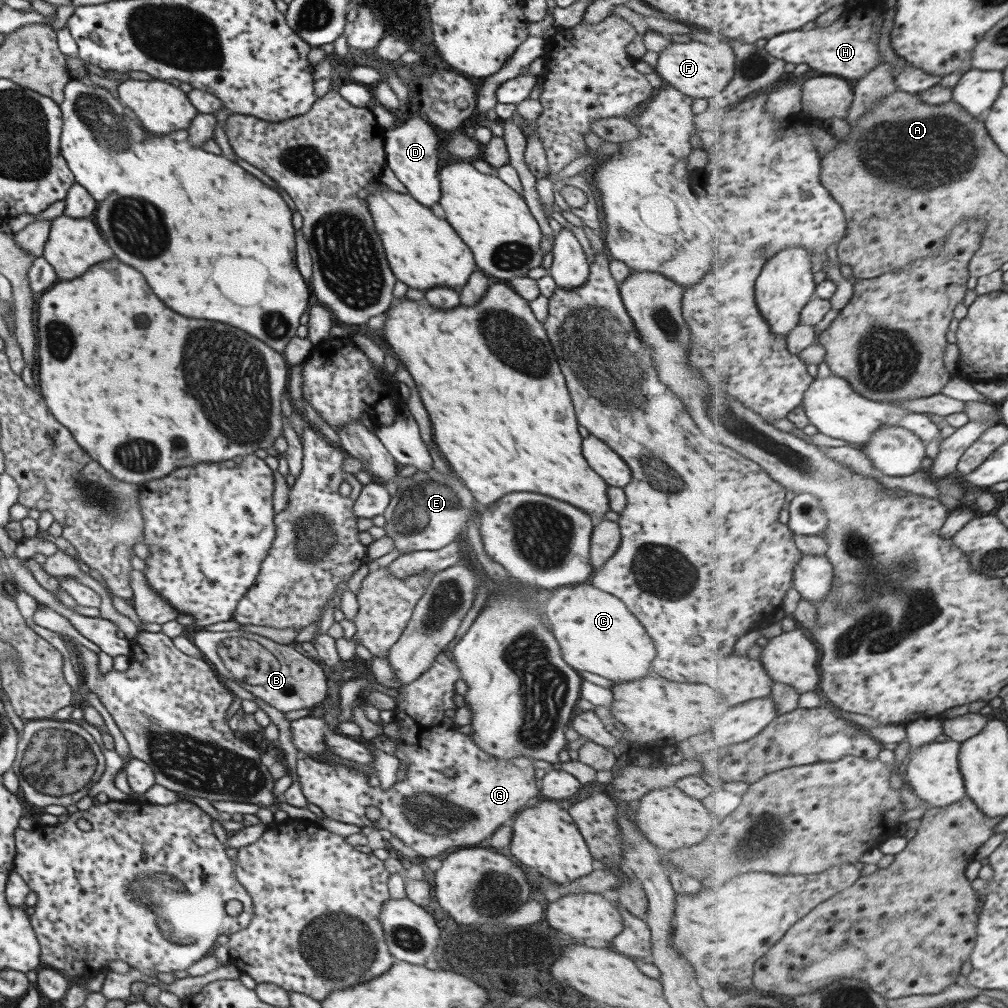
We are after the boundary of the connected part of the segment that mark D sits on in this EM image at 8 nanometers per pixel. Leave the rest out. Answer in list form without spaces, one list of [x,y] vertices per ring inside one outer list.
[[[410,110],[410,115],[405,122],[386,130],[383,144],[385,166],[405,186],[407,194],[427,208],[437,203],[440,196],[437,172],[440,139],[435,135],[432,124],[415,110]]]

